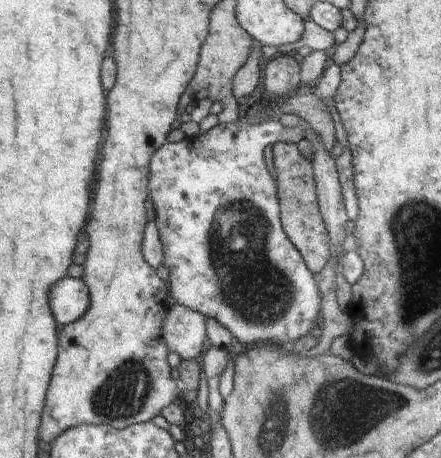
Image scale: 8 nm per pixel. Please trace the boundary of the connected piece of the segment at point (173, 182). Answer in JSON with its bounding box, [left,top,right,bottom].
[153,120,320,346]

